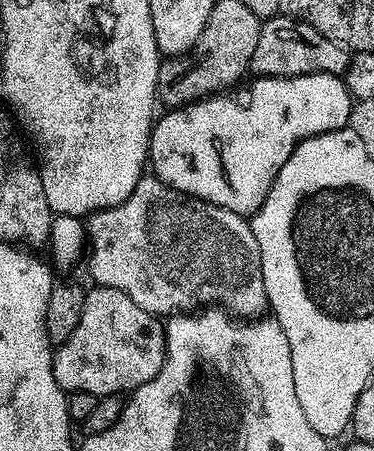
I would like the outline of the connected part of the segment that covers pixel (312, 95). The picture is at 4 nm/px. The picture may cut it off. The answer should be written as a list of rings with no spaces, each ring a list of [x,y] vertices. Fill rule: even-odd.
[[[318,73],[317,75],[286,77],[285,79],[265,79],[263,77],[256,77],[251,81],[253,83],[245,82],[235,89],[229,89],[219,95],[213,95],[206,99],[199,99],[197,103],[165,110],[163,114],[153,122],[152,136],[148,142],[148,157],[150,160],[151,174],[162,180],[168,187],[172,187],[176,191],[181,191],[184,195],[193,195],[195,199],[201,199],[207,203],[225,207],[245,217],[251,217],[256,214],[257,209],[266,201],[266,193],[270,193],[270,185],[274,185],[274,177],[278,177],[278,169],[282,169],[282,165],[286,165],[290,153],[294,153],[294,149],[298,144],[315,135],[321,135],[327,131],[337,131],[338,129],[348,126],[348,118],[352,112],[354,100],[352,94],[346,89],[346,85],[341,76]]]

